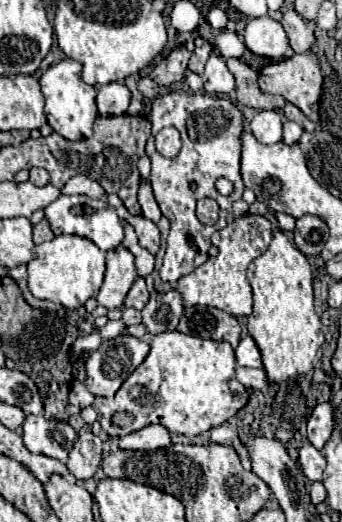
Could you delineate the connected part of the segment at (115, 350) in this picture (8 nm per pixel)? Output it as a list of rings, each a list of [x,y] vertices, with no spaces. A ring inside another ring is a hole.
[[[130,335],[102,341],[102,345],[86,361],[84,385],[92,395],[112,397],[130,373],[146,359],[150,345]]]

